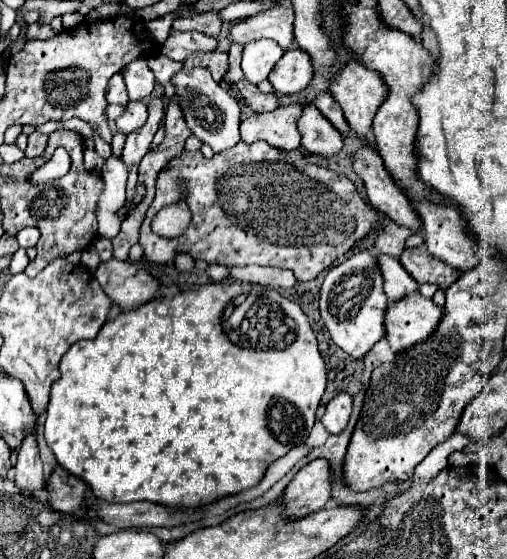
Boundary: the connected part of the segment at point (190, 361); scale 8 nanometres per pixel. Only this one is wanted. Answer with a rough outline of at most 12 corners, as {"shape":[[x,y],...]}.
{"shape":[[194,284],[60,360],[44,438],[110,503],[202,506],[304,444],[296,302]]}

